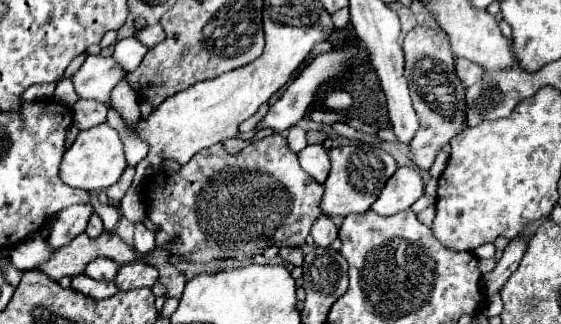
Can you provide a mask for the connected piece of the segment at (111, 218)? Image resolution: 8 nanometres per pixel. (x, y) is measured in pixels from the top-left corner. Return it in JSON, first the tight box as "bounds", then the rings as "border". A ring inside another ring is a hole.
{"bounds":[88,191,119,232],"border":[[[89,191],[88,193],[90,195],[90,203],[94,211],[101,217],[105,231],[112,232],[117,224],[117,219],[119,219],[119,211],[109,204],[103,205],[99,203],[95,191]]]}

